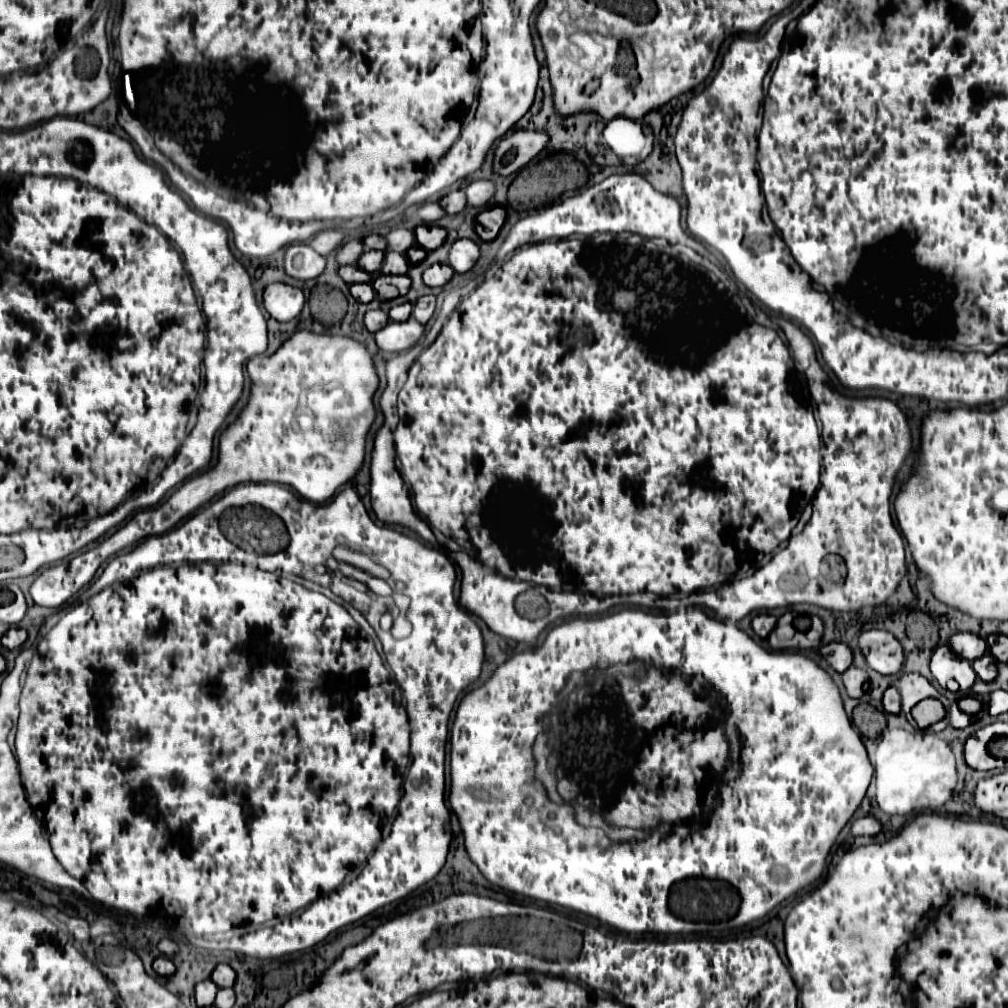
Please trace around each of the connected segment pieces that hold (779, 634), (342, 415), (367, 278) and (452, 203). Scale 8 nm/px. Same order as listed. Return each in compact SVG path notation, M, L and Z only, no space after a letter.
M788 610L784 616L778 618L772 634L768 636L768 642L772 648L782 650L782 648L816 648L816 646L820 646L820 638L824 632L822 620L812 616L812 626L806 632L800 632L794 626L797 615L799 614Z
M296 330L274 354L252 358L248 362L248 374L252 380L250 396L246 400L246 406L238 412L236 420L220 434L218 462L206 472L202 472L200 476L194 476L188 482L184 482L164 504L136 512L128 520L128 524L118 528L112 536L108 536L98 546L84 550L70 560L62 560L56 566L46 568L30 586L30 596L36 604L48 608L62 606L72 594L76 594L84 584L92 580L92 576L96 574L96 570L104 560L136 544L142 538L172 530L180 520L184 520L184 516L188 516L198 506L206 504L208 500L212 500L216 494L224 492L230 486L236 486L240 482L286 484L294 488L302 498L322 504L330 500L340 486L350 482L360 472L366 456L366 436L376 420L374 394L380 382L376 376L372 354L362 342L348 336L334 336L330 332Z
M356 264L352 266L340 266L340 276L346 284L356 284L356 282L372 282L372 274L368 274L366 270L360 270Z
M454 190L450 194L446 194L442 200L440 200L442 208L448 212L448 214L456 214L456 212L462 212L464 206L466 206L466 194L464 190Z

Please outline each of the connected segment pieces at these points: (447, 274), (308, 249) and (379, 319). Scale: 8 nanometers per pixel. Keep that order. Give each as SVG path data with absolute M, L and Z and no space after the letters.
M434 264L424 272L424 284L426 286L444 286L454 276L454 270L450 264Z
M294 244L286 250L284 268L286 268L286 274L298 280L310 280L324 272L326 258L316 254L316 250L312 250L312 246L308 244Z
M370 310L370 312L366 312L366 318L364 318L364 324L366 324L366 328L370 330L370 332L376 332L376 330L380 330L380 328L384 328L386 324L388 324L388 314L386 312L382 312L382 310Z

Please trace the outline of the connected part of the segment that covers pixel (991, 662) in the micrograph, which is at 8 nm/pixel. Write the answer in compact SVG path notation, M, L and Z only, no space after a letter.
M984 654L984 658L978 658L976 662L972 662L972 668L984 682L992 682L996 678L996 674L998 674L996 660L990 654Z

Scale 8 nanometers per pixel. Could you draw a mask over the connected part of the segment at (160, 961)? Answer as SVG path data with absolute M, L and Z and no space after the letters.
M160 956L160 958L154 960L154 972L158 976L166 976L168 978L168 976L172 976L176 972L176 966L168 956Z

